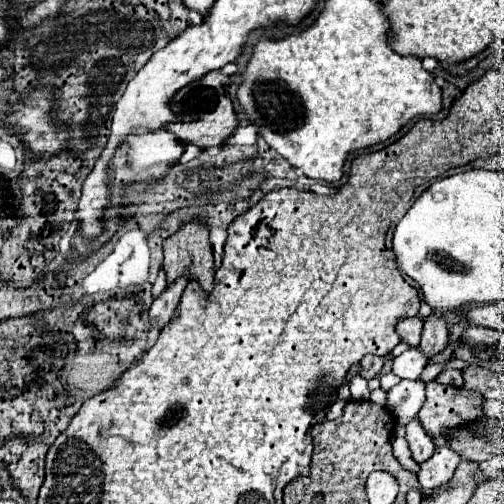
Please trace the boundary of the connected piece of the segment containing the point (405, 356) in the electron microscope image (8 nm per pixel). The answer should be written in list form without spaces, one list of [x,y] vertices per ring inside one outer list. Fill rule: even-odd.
[[[410,348],[394,358],[392,372],[402,380],[416,380],[426,366],[426,356],[418,348]]]

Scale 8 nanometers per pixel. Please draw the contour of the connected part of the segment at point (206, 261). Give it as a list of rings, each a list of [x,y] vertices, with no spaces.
[[[190,222],[164,242],[164,272],[168,286],[180,276],[198,282],[206,294],[212,290],[214,260],[208,228],[202,222]]]

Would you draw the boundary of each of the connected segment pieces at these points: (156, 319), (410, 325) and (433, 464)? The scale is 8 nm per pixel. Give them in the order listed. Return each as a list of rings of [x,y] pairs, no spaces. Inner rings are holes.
[[[176,284],[174,288],[166,288],[160,298],[156,298],[148,310],[150,318],[150,330],[160,332],[166,324],[170,324],[178,316],[178,304],[180,296],[184,292],[186,284]]]
[[[406,318],[398,324],[398,334],[404,342],[408,342],[411,347],[419,346],[420,336],[422,336],[422,320],[420,318]]]
[[[438,446],[434,456],[428,464],[420,466],[420,474],[417,474],[418,482],[422,490],[432,490],[448,482],[454,474],[454,470],[460,464],[460,456],[450,450],[448,446]]]

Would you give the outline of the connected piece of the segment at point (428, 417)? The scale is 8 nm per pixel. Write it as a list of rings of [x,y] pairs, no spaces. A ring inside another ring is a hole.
[[[428,382],[426,402],[418,412],[418,420],[436,444],[444,444],[450,430],[484,416],[482,404],[484,396],[480,392]]]

